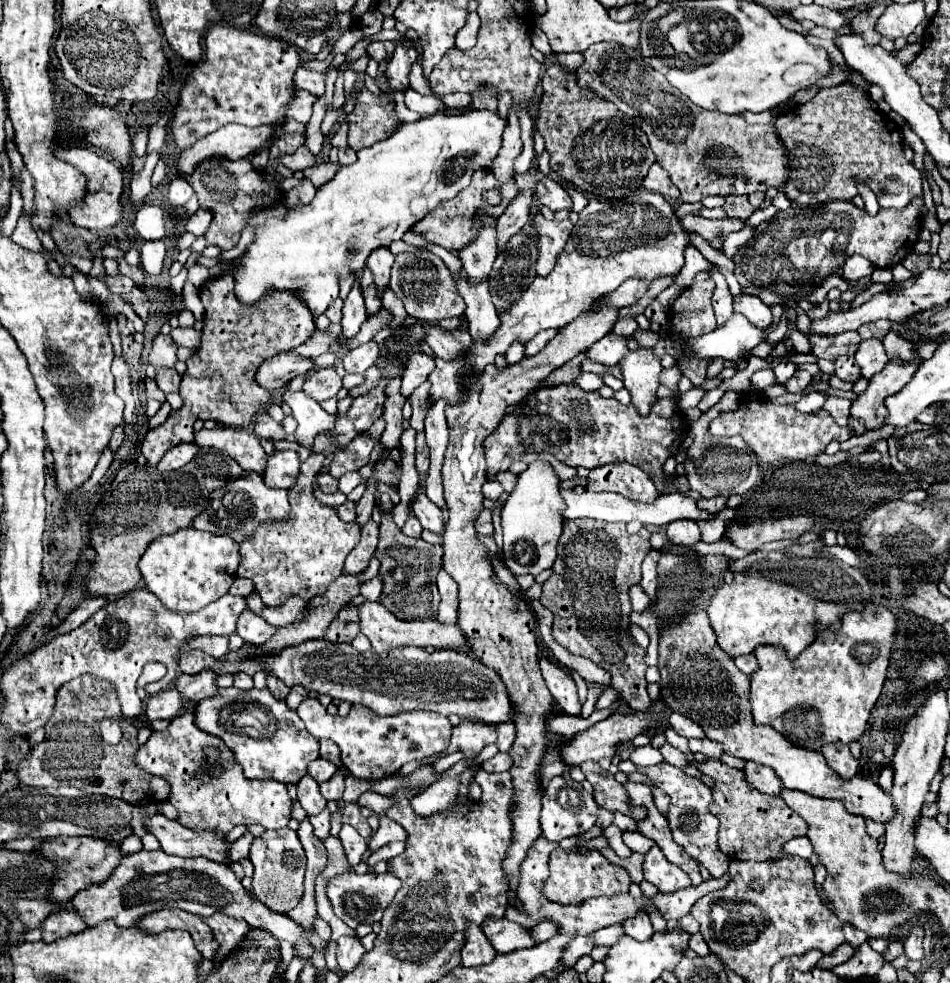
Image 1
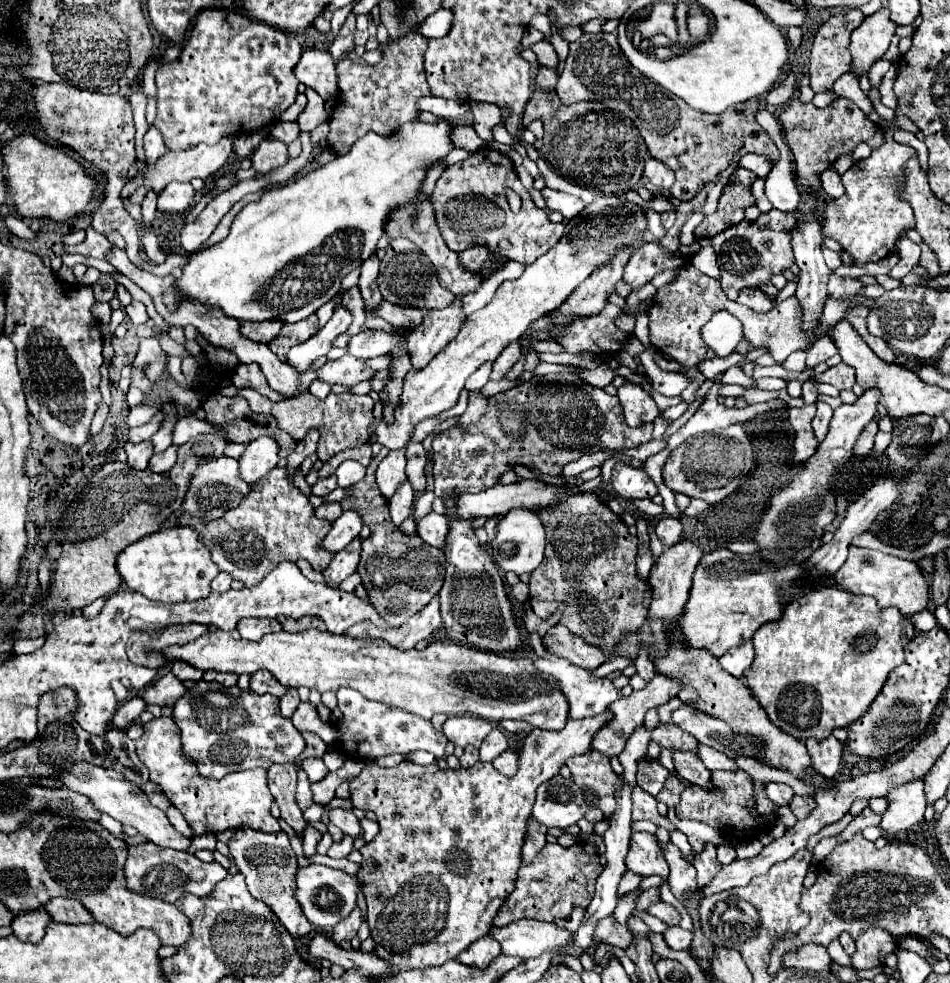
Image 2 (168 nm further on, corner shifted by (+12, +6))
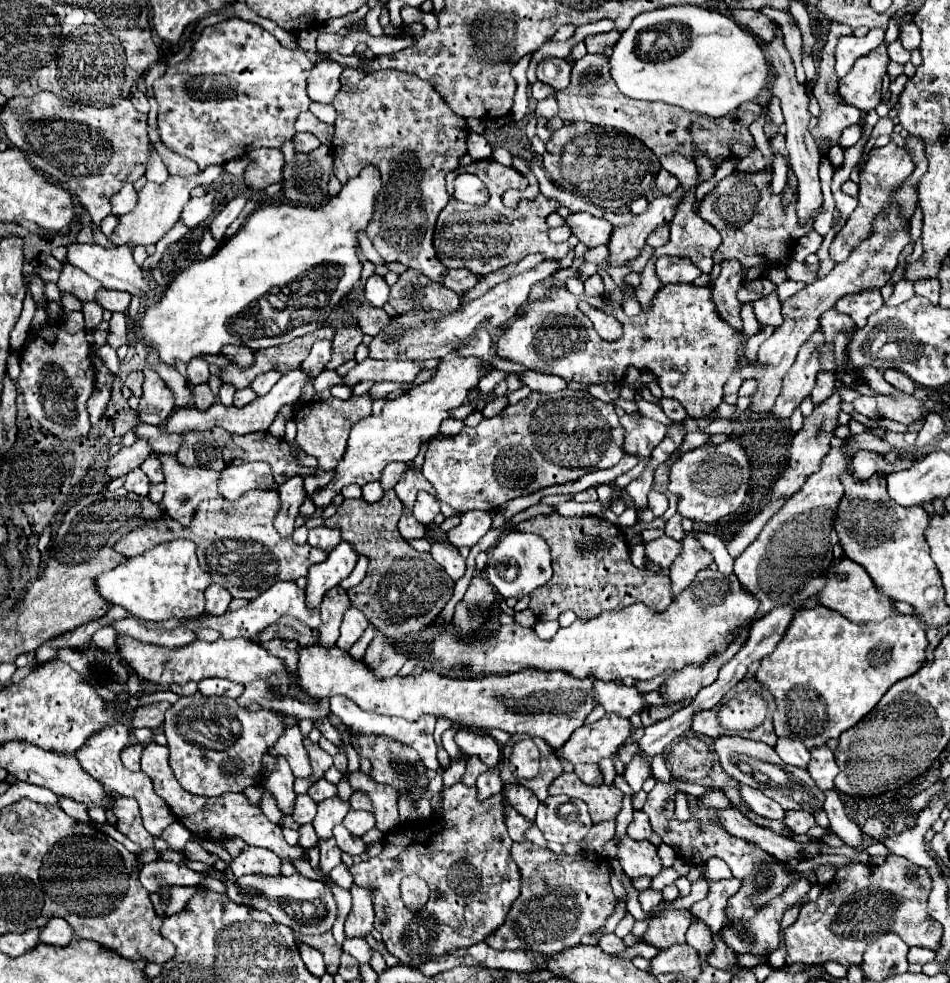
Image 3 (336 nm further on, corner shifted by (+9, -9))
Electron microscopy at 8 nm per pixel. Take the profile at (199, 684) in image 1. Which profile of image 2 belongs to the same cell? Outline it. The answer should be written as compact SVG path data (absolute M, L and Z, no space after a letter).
M167 672L163 678L159 678L153 684L149 684L141 692L141 698L147 704L171 706L171 704L175 704L175 700L179 700L179 696L183 696L183 692L185 692L185 686L181 684L181 680L177 680L171 672Z

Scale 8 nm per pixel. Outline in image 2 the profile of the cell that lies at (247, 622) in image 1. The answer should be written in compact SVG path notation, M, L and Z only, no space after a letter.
M247 618L247 620L241 620L237 624L239 634L243 638L247 638L247 640L261 640L265 634L277 632L281 628L283 626L275 618L267 618L267 620L263 620L263 618Z

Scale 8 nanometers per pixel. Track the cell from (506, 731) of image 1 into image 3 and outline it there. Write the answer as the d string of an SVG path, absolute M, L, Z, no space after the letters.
M498 767L484 771L484 773L478 777L476 787L478 787L480 799L488 799L488 797L492 797L494 793L500 793L500 791L502 791L502 781L500 781L500 771L498 771Z

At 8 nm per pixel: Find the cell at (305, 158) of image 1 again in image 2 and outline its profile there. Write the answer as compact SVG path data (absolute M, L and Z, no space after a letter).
M263 138L261 144L251 154L251 164L255 172L267 174L287 162L287 146L275 138Z

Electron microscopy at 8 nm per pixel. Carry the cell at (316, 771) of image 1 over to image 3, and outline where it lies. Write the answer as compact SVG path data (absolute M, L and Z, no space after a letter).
M320 779L320 781L316 781L316 783L308 789L308 795L310 795L316 803L320 803L320 801L324 801L326 797L334 797L334 795L336 795L336 785L328 783L326 779Z

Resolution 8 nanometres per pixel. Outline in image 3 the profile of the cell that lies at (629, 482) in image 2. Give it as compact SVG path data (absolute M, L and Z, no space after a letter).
M650 491L648 493L648 509L656 515L656 517L660 517L666 509L668 509L668 499L666 499L666 495L662 495L662 493L658 493L658 491Z

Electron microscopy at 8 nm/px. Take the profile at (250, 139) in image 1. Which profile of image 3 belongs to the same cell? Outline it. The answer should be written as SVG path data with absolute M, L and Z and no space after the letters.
M210 165L204 171L194 173L194 175L186 175L186 177L182 177L182 175L170 175L164 183L152 183L152 181L148 181L142 187L142 191L138 193L138 205L136 205L136 209L120 217L120 223L114 229L110 241L116 243L116 245L128 245L128 243L150 245L150 243L158 243L158 239L162 239L174 227L174 223L178 221L182 207L190 199L190 191L194 187L198 187L198 185L208 187L208 185L212 185L222 175L224 175L224 165Z

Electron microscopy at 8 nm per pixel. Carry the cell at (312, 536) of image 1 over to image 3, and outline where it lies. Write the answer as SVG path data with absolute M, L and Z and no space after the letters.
M248 491L240 501L222 503L218 499L210 499L200 503L194 521L188 527L168 519L162 523L146 523L136 527L128 537L120 539L116 551L134 557L160 545L162 541L184 537L196 543L200 567L212 575L212 581L226 587L232 597L254 599L276 581L296 581L298 577L308 573L308 567L326 559L326 551L320 547L312 547L308 543L296 545L292 539L278 535L274 529L274 517L278 513L280 499L278 491Z

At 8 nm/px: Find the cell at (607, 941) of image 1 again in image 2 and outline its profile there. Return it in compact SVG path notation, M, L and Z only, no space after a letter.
M641 888L629 892L625 900L619 900L619 904L617 904L615 912L613 912L613 916L615 916L619 922L627 922L627 918L631 916L631 912L635 910L635 896L637 896L639 892L641 892Z

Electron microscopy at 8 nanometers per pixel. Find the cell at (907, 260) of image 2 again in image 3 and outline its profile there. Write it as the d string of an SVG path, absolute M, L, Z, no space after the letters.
M902 279L900 283L894 285L894 293L892 297L885 303L888 306L896 306L906 299L910 299L914 295L914 283L906 283L906 279Z

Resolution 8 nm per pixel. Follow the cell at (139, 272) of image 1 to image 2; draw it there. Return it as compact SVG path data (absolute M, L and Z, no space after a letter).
M89 226L87 238L81 244L65 246L63 250L69 254L85 254L85 256L93 256L93 258L103 258L103 252L107 252L107 248L111 248L111 242Z

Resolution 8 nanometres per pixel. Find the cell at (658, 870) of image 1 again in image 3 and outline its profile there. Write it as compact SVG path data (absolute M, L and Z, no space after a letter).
M624 837L618 845L618 861L630 879L656 877L662 871L662 861L650 841L634 841Z

